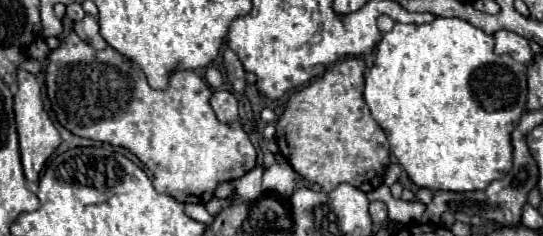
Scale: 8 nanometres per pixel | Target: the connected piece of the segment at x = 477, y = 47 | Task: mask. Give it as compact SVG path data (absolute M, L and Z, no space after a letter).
M434 18L428 24L394 24L390 32L386 32L378 44L374 66L368 72L366 88L364 88L364 100L372 110L374 120L380 124L380 128L386 132L390 150L400 162L400 166L406 170L410 180L420 188L430 190L452 190L452 192L468 192L468 190L484 190L492 180L504 178L508 170L512 168L512 142L510 134L514 126L520 122L522 112L526 110L526 66L520 66L512 56L494 54L494 38L490 34L484 34L482 30L474 28L472 24L460 20L460 18Z

